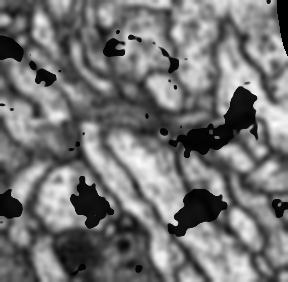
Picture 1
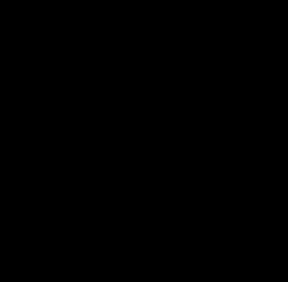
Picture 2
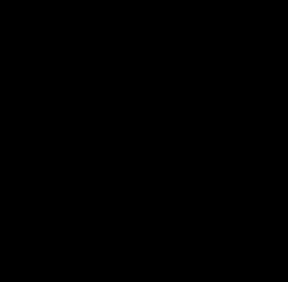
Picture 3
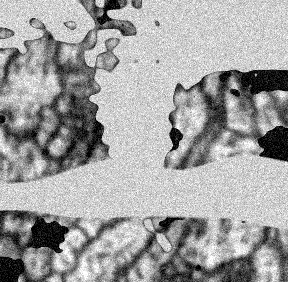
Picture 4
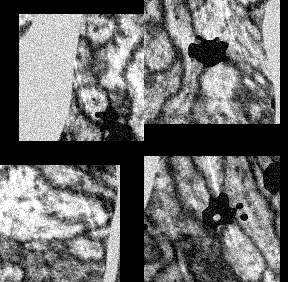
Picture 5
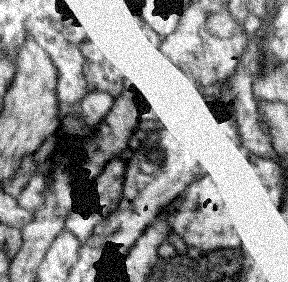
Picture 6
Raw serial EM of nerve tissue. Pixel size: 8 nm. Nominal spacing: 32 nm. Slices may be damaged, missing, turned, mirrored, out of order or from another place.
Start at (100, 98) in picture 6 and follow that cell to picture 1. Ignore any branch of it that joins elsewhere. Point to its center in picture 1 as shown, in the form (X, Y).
(164, 92)

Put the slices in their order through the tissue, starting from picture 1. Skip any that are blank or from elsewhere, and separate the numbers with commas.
1, 4, 6, 5

